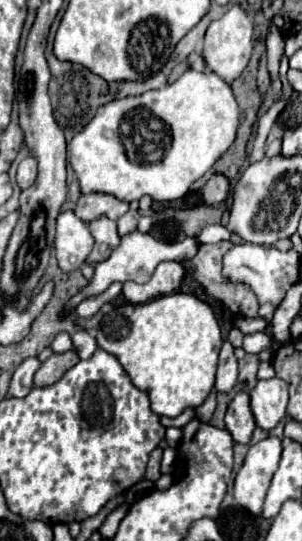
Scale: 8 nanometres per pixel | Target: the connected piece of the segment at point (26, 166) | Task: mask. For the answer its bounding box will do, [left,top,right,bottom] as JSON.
[17,157,37,189]

